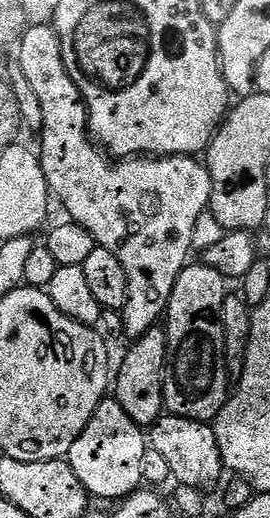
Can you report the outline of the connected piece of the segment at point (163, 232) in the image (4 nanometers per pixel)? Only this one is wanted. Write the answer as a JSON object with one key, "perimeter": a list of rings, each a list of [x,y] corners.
{"perimeter":[[[48,24],[30,27],[19,40],[19,50],[20,74],[24,77],[21,79],[34,92],[42,108],[38,153],[51,197],[64,205],[65,212],[69,214],[67,217],[73,223],[90,232],[97,246],[118,256],[128,281],[128,299],[122,311],[124,330],[129,339],[140,338],[159,323],[156,322],[159,318],[161,321],[167,315],[174,284],[178,284],[178,276],[189,261],[188,254],[193,253],[191,236],[194,224],[212,204],[212,177],[208,167],[192,156],[133,156],[113,160],[90,137],[88,105],[84,103],[74,80],[70,80],[64,70],[62,48],[55,29]]]}

